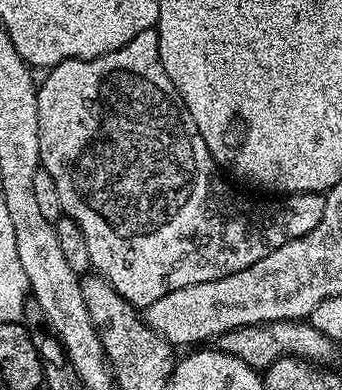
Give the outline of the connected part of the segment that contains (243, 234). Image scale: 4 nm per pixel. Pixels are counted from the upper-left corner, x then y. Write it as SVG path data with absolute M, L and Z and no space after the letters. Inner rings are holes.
M157 29L140 32L140 36L128 40L128 44L124 44L120 48L116 48L107 54L101 54L95 58L69 58L68 60L64 60L59 66L49 67L49 69L45 71L45 74L46 79L44 79L43 82L41 79L40 85L38 86L41 169L46 170L46 172L52 176L54 184L56 184L63 215L65 215L67 219L70 217L71 220L82 229L82 242L86 245L86 254L90 257L91 264L98 269L95 271L110 283L110 287L113 288L125 302L130 302L134 307L145 308L151 306L156 300L160 300L160 296L168 296L168 292L176 292L176 288L188 288L188 284L204 284L208 280L220 280L224 276L232 276L232 272L240 272L244 268L256 264L256 260L264 260L264 256L268 256L268 252L276 252L276 248L280 248L284 244L288 244L308 232L312 232L312 228L316 228L316 224L320 224L320 216L324 216L324 204L326 203L325 197L323 197L322 194L288 194L279 197L277 200L270 200L274 202L257 202L254 198L241 198L241 196L221 178L223 175L220 173L220 167L218 163L214 161L214 154L208 148L208 144L204 144L204 136L200 136L200 128L196 128L196 120L192 120L192 116L188 112L188 108L184 104L180 92L176 92L176 84L172 84L172 80L168 80L168 72L164 72L164 64L160 60Z

